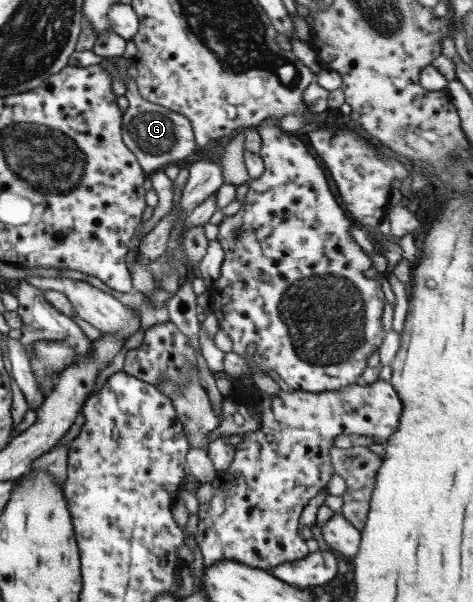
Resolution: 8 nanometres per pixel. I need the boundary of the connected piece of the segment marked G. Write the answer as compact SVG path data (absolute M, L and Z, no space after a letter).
M120 72L120 77L126 81L125 97L129 101L129 108L122 115L122 140L131 150L141 168L148 175L165 169L171 164L182 165L183 159L191 155L197 147L191 123L185 115L157 106L141 97L136 81L127 72Z

